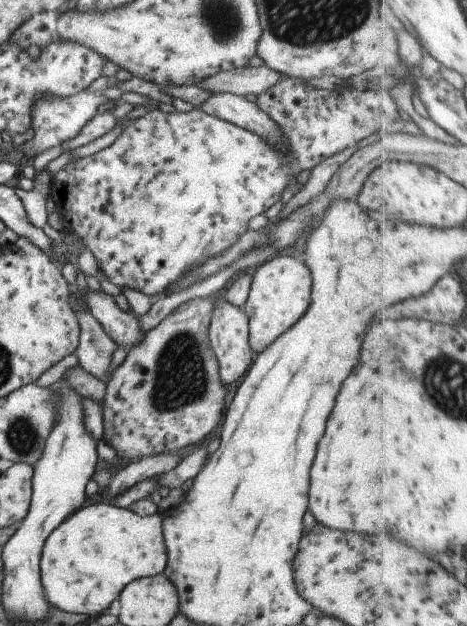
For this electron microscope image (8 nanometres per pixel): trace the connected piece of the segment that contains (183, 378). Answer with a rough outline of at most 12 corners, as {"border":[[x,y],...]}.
{"border":[[214,298],[174,307],[105,380],[103,440],[202,444],[224,387]]}

